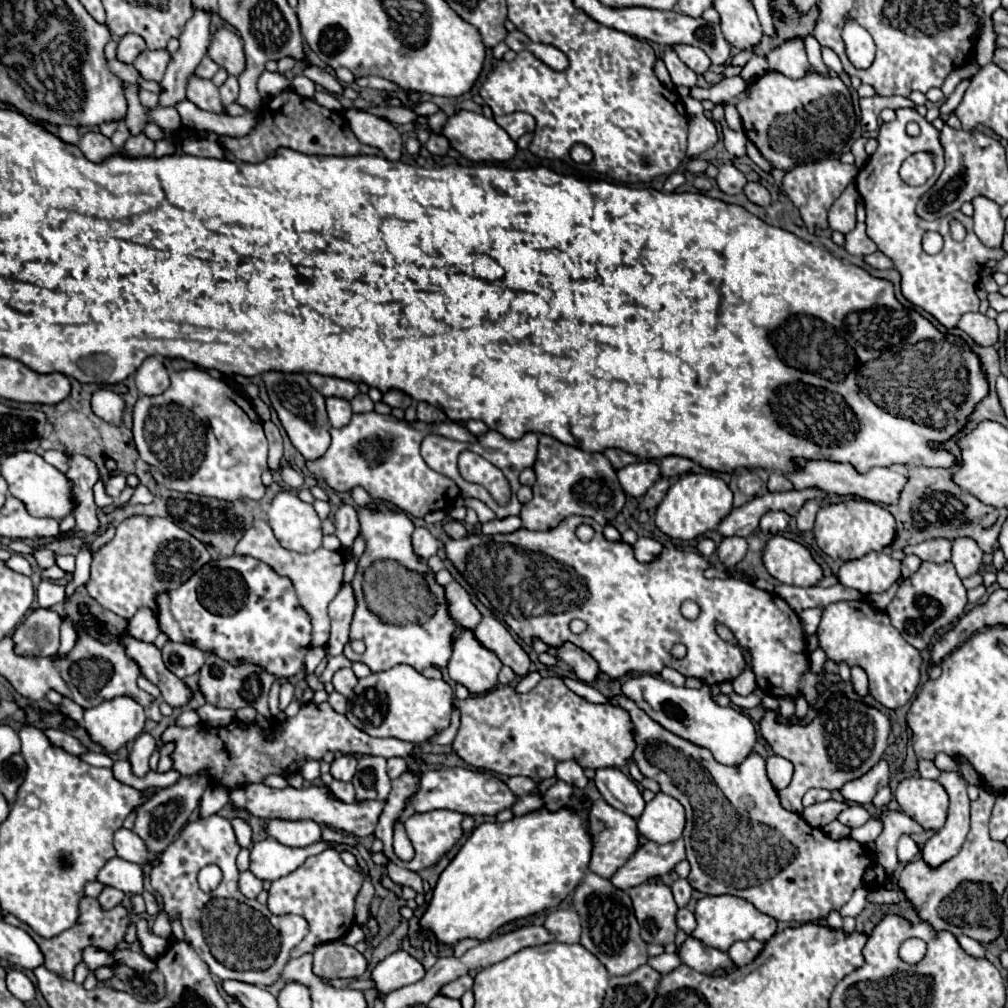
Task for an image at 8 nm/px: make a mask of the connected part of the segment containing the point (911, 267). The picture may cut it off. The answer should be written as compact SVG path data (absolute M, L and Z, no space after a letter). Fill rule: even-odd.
M898 108L896 118L892 122L886 122L880 126L878 150L870 156L866 166L858 172L856 188L864 200L864 206L866 206L866 232L876 242L878 250L884 252L892 260L894 268L900 272L902 296L908 302L912 302L914 306L920 306L922 310L932 314L946 330L952 330L952 328L956 328L962 314L978 312L980 300L974 290L976 290L976 282L980 278L980 270L986 260L990 260L990 258L1000 260L1004 256L1004 250L1002 248L988 250L986 246L982 246L982 242L972 232L970 218L964 214L956 214L956 220L960 220L966 228L966 238L962 242L956 242L950 234L950 222L954 218L926 222L916 214L916 204L922 196L922 190L930 190L934 186L934 178L938 178L944 168L944 152L938 142L938 136L940 136L940 132L930 122L926 122L926 118L922 118L914 108ZM908 122L922 124L922 130L918 136L906 134ZM916 152L928 152L928 154L936 156L936 174L926 184L922 184L918 188L908 186L898 176L902 162L910 154L916 154ZM928 230L934 230L934 232L942 234L942 238L944 238L944 248L934 256L930 256L922 250L922 236Z

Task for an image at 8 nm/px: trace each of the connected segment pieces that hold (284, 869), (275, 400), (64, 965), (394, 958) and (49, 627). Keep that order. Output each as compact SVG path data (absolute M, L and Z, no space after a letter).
M266 838L256 842L250 850L250 872L260 880L278 880L290 872L294 872L304 860L312 854L328 848L326 842L318 842L306 848L290 848L274 838Z
M266 372L262 374L270 402L274 410L278 412L278 418L290 436L294 448L306 458L306 460L318 460L326 454L330 448L330 422L326 414L324 396L308 382L306 374L284 374L284 372Z
M84 896L84 898L80 900L80 916L78 916L78 922L76 922L72 928L64 930L62 934L58 934L56 938L50 938L50 940L38 936L28 924L20 922L20 920L18 920L16 916L12 916L12 914L6 914L4 920L6 920L8 924L12 924L12 926L18 926L18 928L26 930L26 932L36 940L36 944L40 946L40 950L44 948L44 958L46 958L46 964L44 964L44 966L46 966L50 972L54 972L54 974L58 974L58 976L62 976L62 978L66 978L66 980L72 980L72 978L74 978L72 972L74 972L76 964L80 962L82 950L84 950L86 946L96 946L96 948L102 948L102 950L114 950L116 944L124 938L126 928L128 928L128 914L126 914L126 908L124 908L124 906L116 906L116 908L112 908L112 910L102 910L100 904L98 904L98 900L96 900L96 898L88 898L88 896Z
M398 950L390 956L386 956L374 970L372 970L372 980L376 982L376 988L380 994L388 994L400 986L418 982L424 978L426 970L420 960L410 956L404 950Z
M48 608L34 610L14 632L16 654L54 656L60 646L60 616Z

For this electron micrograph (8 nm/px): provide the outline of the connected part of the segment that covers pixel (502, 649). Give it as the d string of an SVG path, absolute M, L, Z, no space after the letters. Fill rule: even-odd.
M482 618L474 630L476 640L492 650L502 664L510 666L518 676L526 676L530 670L530 658L524 648L512 638L508 628L500 624L496 618Z

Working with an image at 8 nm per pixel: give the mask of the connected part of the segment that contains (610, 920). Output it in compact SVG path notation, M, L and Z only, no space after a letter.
M588 872L586 878L570 894L570 906L580 916L582 938L580 944L592 952L612 976L630 974L648 960L646 942L640 938L640 926L634 916L628 892L616 888L608 878Z

